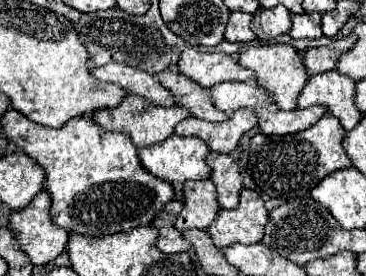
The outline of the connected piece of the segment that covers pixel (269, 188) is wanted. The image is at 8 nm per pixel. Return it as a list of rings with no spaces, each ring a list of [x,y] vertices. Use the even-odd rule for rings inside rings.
[[[326,114],[312,128],[296,134],[252,136],[248,152],[248,174],[260,188],[260,198],[264,202],[290,202],[306,198],[310,196],[310,190],[328,174],[348,168],[350,160],[340,144],[344,134],[346,132],[342,132],[340,122],[332,114]]]

